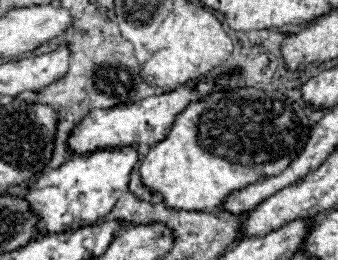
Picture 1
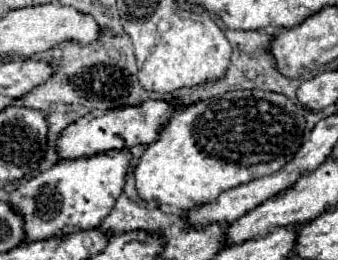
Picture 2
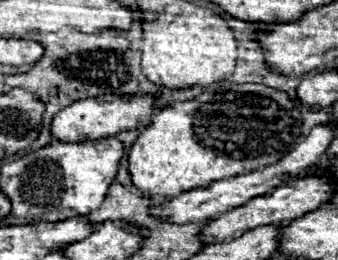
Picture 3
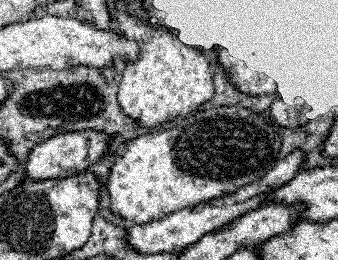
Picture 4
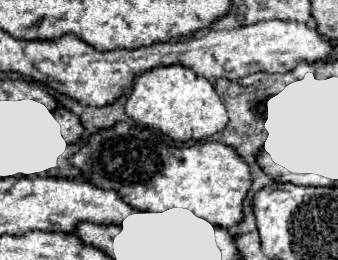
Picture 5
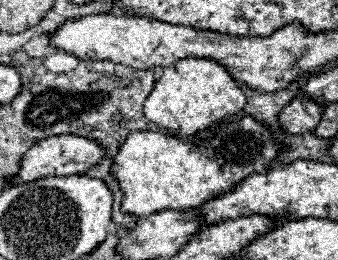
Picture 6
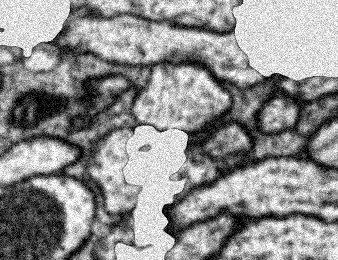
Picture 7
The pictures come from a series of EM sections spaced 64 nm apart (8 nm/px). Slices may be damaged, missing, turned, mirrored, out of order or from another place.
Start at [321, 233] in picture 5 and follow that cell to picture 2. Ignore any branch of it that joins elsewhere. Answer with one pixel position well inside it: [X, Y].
[76, 194]

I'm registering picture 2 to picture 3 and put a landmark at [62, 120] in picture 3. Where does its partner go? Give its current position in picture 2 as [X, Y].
[60, 140]

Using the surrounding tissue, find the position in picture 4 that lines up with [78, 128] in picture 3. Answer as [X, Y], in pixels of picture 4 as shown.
[61, 161]

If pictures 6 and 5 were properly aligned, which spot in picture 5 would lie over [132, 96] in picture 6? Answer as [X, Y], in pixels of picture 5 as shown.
[237, 108]

